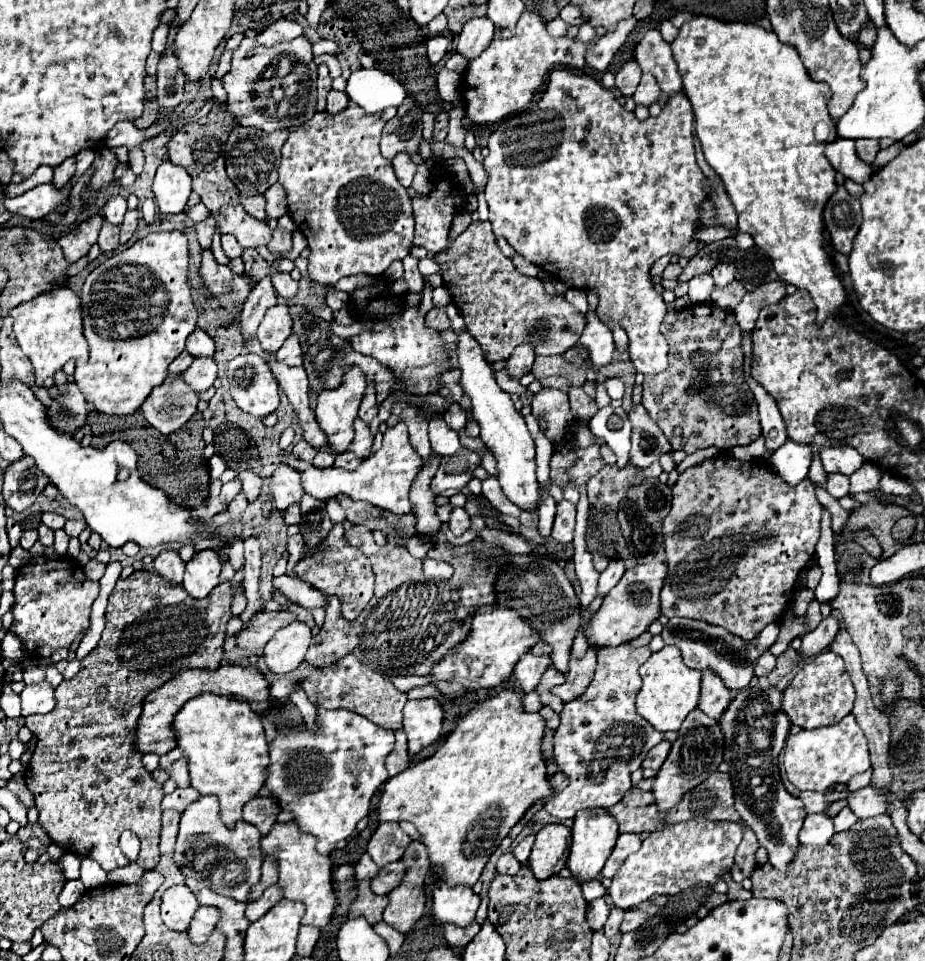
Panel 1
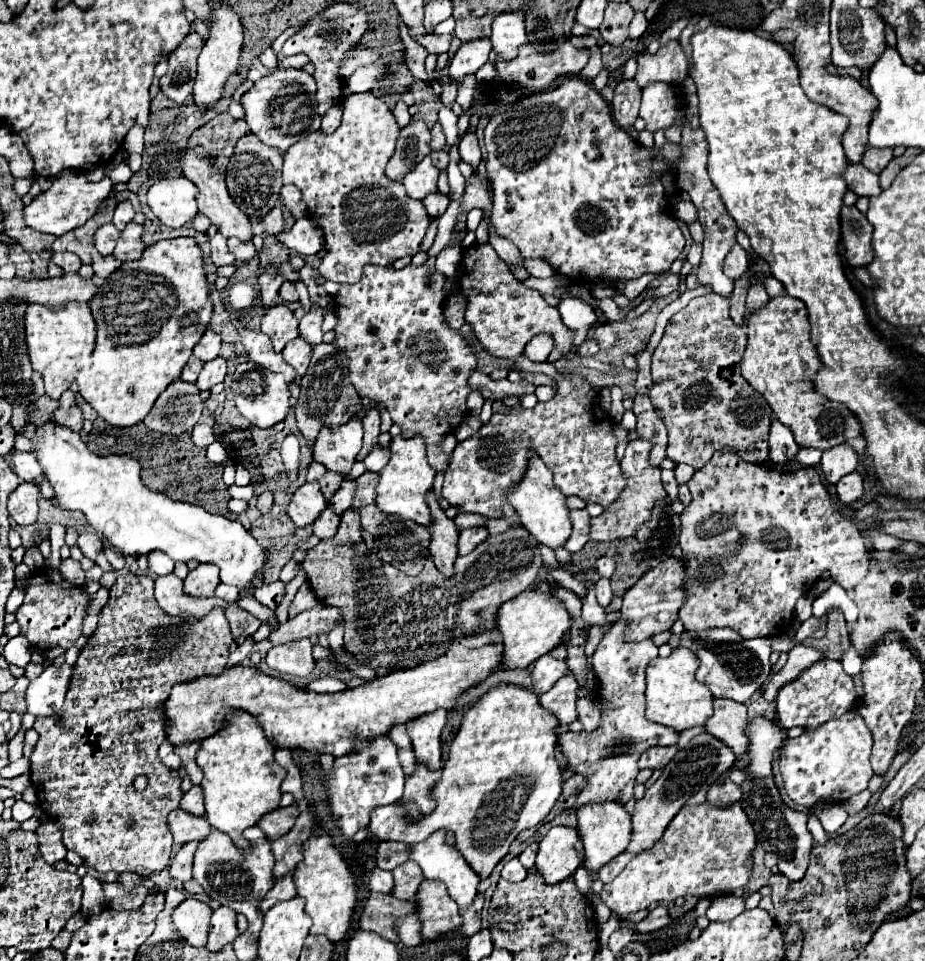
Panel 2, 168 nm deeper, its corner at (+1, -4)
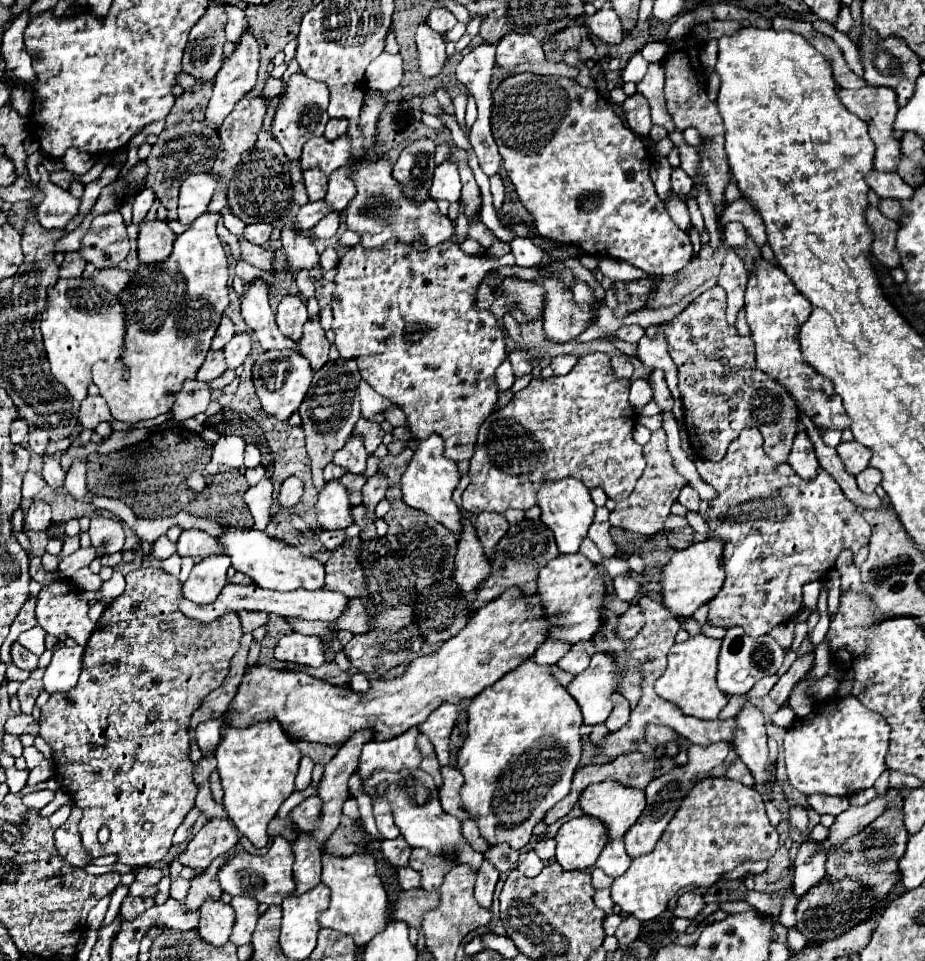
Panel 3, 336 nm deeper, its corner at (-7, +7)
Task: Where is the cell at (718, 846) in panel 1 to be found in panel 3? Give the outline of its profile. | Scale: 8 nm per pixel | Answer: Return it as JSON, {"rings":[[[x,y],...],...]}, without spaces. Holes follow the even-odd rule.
{"rings":[[[708,777],[694,785],[686,801],[682,801],[680,809],[668,823],[662,833],[656,849],[648,855],[632,859],[632,865],[622,877],[616,877],[610,885],[612,901],[628,915],[638,917],[640,921],[648,921],[658,917],[666,903],[678,893],[678,889],[692,885],[694,881],[704,881],[704,887],[714,885],[724,873],[736,869],[744,861],[770,861],[778,849],[778,831],[772,827],[764,801],[760,793],[752,787],[742,785],[740,781],[732,781],[726,777]]]}

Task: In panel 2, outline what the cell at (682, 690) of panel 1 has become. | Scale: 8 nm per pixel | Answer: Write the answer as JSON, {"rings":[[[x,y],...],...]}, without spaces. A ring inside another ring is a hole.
{"rings":[[[676,648],[668,658],[654,658],[646,670],[646,716],[652,722],[666,724],[670,728],[678,728],[678,732],[706,724],[712,716],[712,700],[710,690],[696,680],[696,670],[700,668],[698,656],[688,648]]]}

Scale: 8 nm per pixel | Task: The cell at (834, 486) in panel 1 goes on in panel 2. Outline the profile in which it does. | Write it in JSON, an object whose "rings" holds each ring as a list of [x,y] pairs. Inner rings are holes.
{"rings":[[[852,472],[852,474],[844,476],[844,478],[836,484],[836,492],[838,492],[838,498],[840,498],[844,504],[856,502],[856,500],[862,498],[862,494],[864,494],[864,476],[862,476],[860,472]]]}

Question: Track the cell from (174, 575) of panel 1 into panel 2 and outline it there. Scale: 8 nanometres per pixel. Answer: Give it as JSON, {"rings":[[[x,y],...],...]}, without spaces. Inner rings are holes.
{"rings":[[[174,574],[156,578],[156,600],[160,608],[170,616],[192,616],[202,618],[212,608],[230,608],[238,606],[238,602],[226,602],[222,598],[190,598],[182,592],[182,580]]]}

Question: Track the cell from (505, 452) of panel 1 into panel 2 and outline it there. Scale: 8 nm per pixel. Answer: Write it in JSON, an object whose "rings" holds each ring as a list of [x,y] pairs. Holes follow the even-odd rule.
{"rings":[[[530,454],[530,464],[528,464],[528,472],[522,480],[522,484],[518,484],[518,488],[514,488],[514,492],[510,492],[508,496],[510,504],[514,506],[514,510],[520,516],[520,524],[544,546],[556,550],[562,548],[566,544],[566,540],[572,534],[572,522],[570,522],[570,508],[566,504],[566,496],[554,486],[552,482],[552,472],[544,466],[542,460],[538,460],[538,456]]]}

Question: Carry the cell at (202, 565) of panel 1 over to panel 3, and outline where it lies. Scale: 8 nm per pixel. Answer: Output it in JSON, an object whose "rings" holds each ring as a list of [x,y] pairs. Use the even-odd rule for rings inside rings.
{"rings":[[[210,555],[194,565],[182,591],[194,603],[212,603],[226,585],[226,571],[230,567],[228,555]]]}

